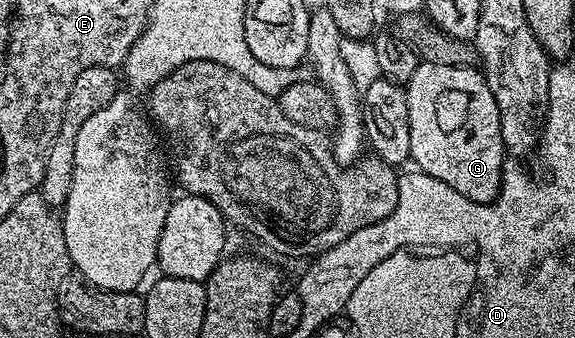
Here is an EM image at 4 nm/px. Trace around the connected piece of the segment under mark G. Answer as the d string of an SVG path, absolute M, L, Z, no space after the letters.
M422 62L405 89L412 134L410 160L418 163L415 164L417 171L452 186L452 190L464 194L466 200L477 204L497 201L502 190L502 169L508 153L500 134L500 110L496 106L496 98L492 98L492 90L488 90L486 77L474 66L440 66Z

